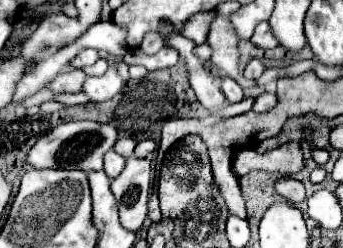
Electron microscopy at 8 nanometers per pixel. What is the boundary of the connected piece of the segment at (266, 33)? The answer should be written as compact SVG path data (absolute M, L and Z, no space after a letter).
M264 21L264 23L260 23L260 25L256 27L256 31L254 31L254 35L250 37L250 41L252 41L254 45L258 45L258 47L264 47L264 49L274 49L274 47L278 45L278 39L274 37L268 21Z

